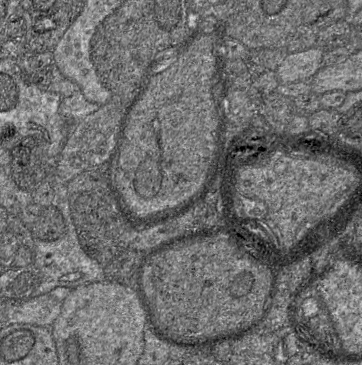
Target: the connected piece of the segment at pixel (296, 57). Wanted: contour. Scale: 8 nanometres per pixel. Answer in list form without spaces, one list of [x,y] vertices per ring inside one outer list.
[[[314,46],[304,51],[289,53],[275,71],[279,83],[289,84],[302,80],[310,81],[324,66],[324,52],[325,50],[321,47]]]

